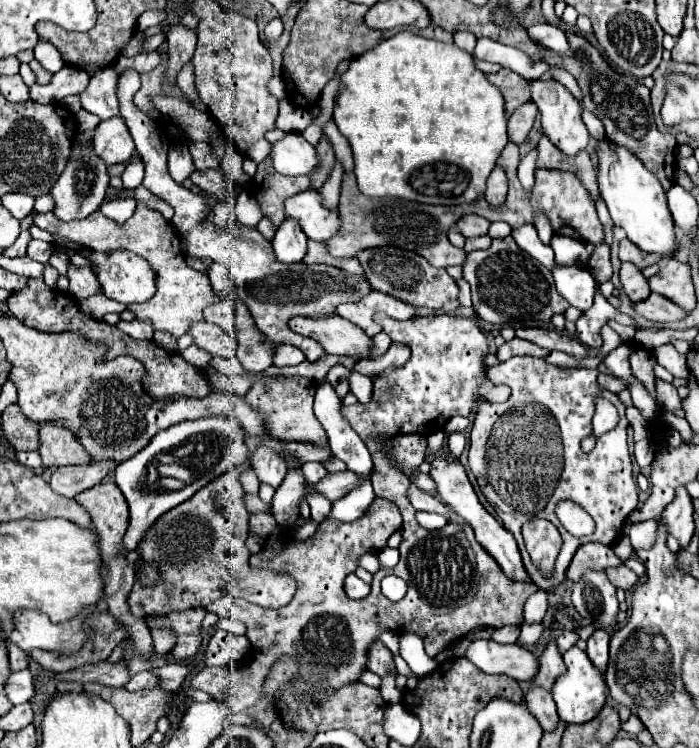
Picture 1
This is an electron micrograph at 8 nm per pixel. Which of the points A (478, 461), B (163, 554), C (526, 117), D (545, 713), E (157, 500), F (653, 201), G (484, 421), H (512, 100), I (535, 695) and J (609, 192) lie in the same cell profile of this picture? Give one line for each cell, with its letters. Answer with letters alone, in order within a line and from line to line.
A G
B
C
D I
E
F J
H

